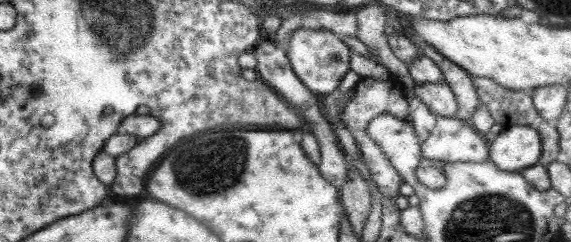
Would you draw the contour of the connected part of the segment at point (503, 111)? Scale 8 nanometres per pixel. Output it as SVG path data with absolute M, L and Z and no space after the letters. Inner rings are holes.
M484 77L473 78L472 85L493 122L503 128L510 124L531 126L538 121L538 112L533 108L529 92L502 88L493 80Z

